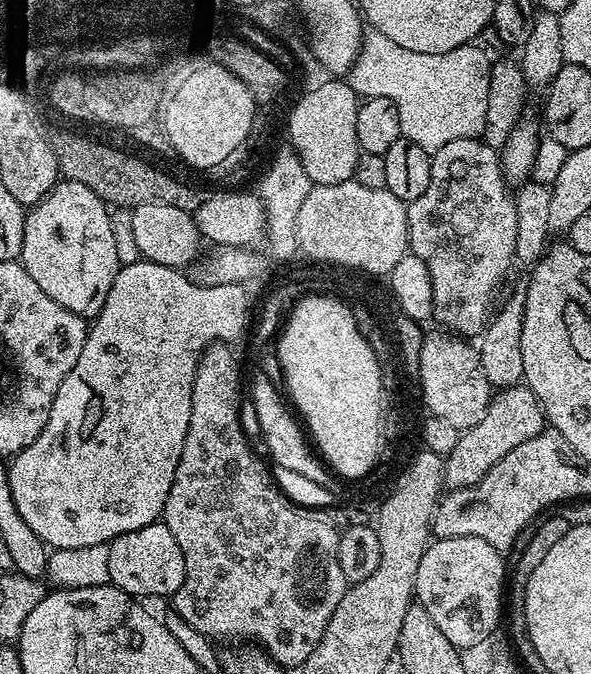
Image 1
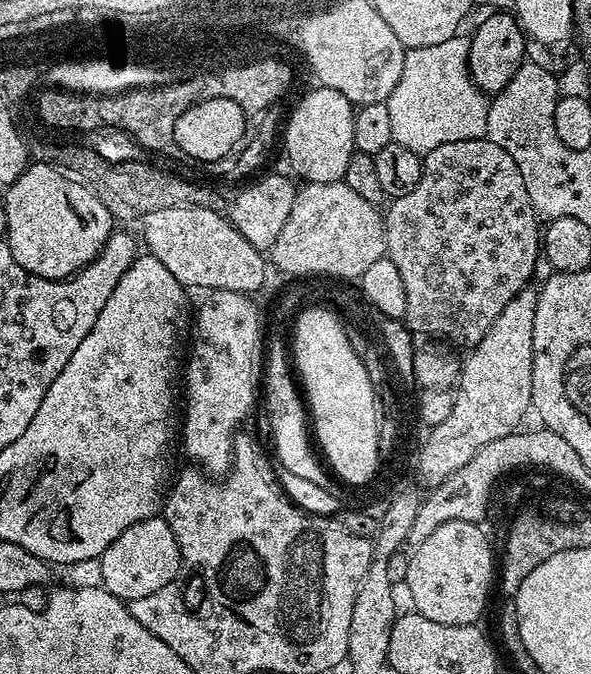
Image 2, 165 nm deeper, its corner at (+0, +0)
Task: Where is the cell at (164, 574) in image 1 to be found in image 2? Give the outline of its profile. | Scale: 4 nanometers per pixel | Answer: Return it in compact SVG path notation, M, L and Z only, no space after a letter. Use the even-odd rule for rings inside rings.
M157 514L142 522L134 522L98 557L102 566L104 588L125 602L146 598L154 590L162 590L180 575L180 547L163 515Z

